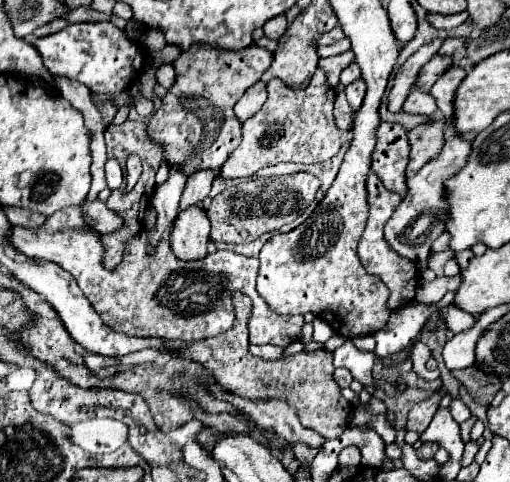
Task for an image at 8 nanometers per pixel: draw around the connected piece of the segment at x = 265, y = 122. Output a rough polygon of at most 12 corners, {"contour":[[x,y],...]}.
{"contour":[[322,69],[242,125],[220,177],[252,177],[282,161],[322,163],[340,149],[336,91]]}

